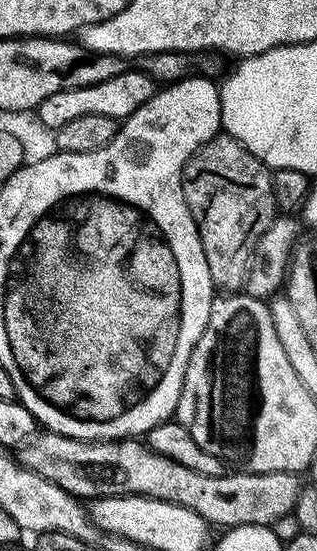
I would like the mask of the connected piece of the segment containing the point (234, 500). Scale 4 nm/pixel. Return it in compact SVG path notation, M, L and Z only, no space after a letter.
M47 431L36 434L30 441L24 443L17 458L24 467L53 481L53 485L65 489L80 501L102 499L104 495L148 495L154 499L176 503L185 509L193 509L193 513L197 513L209 525L215 526L216 523L219 529L240 527L241 525L270 527L277 521L277 517L294 512L295 502L301 490L300 476L290 471L253 473L252 471L236 470L231 473L235 475L197 473L197 469L189 469L186 465L181 465L177 461L157 453L153 448L148 447L146 442L135 437L130 439L74 439Z

